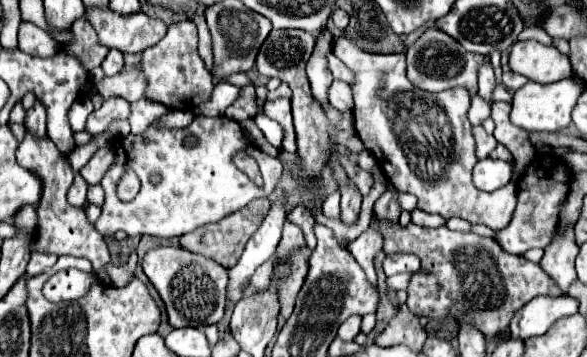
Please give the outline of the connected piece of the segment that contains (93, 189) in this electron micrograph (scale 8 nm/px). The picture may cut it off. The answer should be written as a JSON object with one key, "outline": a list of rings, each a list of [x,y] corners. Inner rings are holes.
{"outline":[[[97,184],[97,186],[89,186],[89,192],[87,192],[87,204],[101,206],[103,203],[104,190],[101,190],[101,184]]]}

